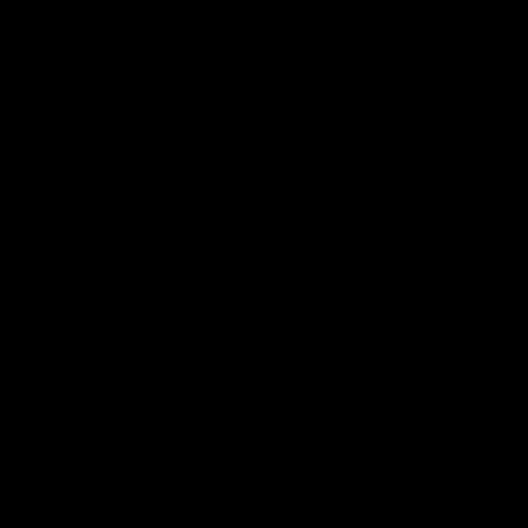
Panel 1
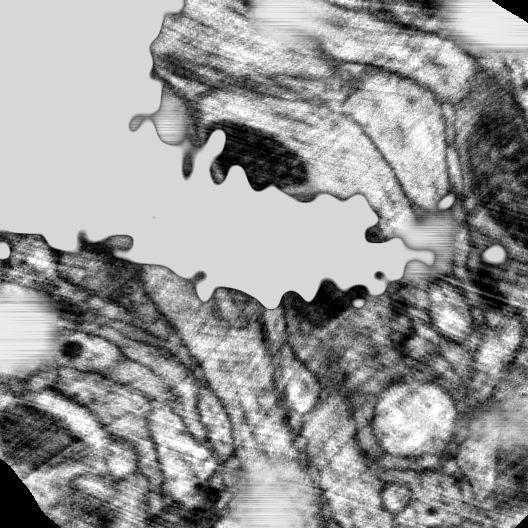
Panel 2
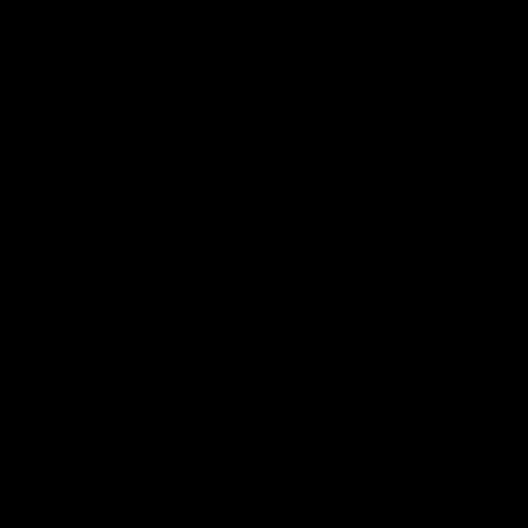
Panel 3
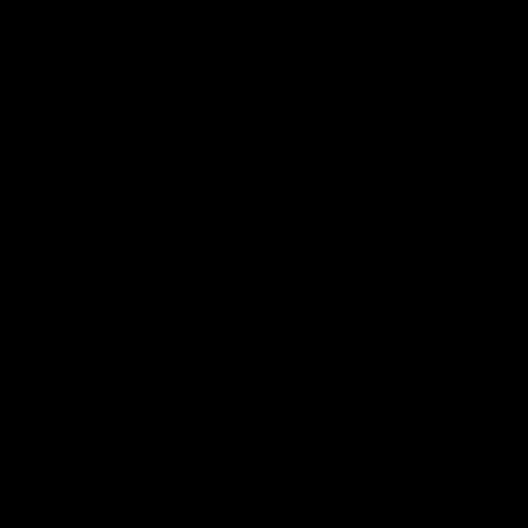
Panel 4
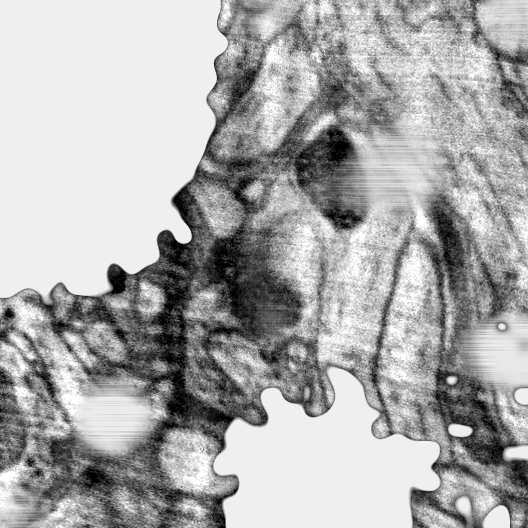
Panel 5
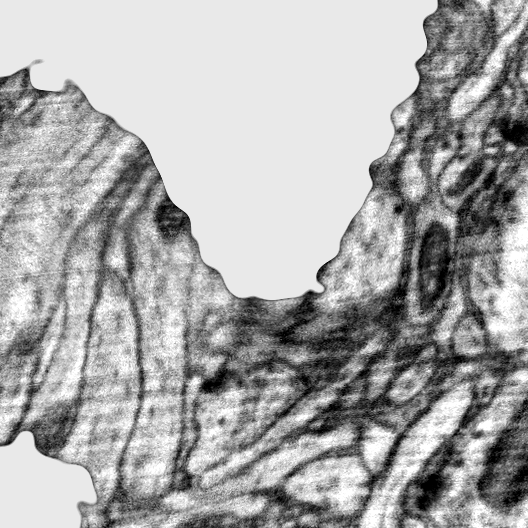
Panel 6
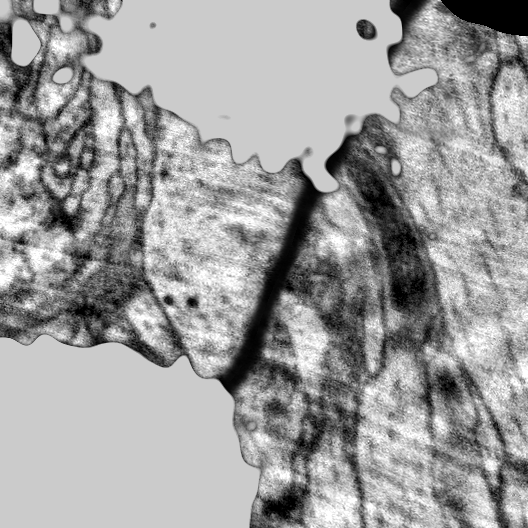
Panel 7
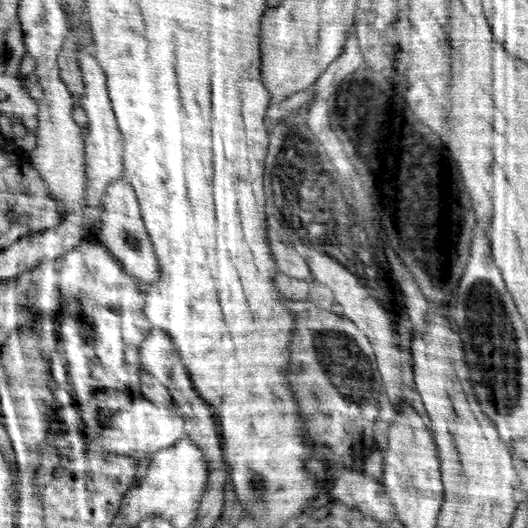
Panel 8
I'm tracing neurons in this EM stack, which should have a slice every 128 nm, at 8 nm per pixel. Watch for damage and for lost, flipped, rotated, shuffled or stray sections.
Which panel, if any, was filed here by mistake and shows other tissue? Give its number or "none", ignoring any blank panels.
none

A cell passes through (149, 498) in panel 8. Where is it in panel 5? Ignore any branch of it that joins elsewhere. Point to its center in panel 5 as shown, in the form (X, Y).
(194, 463)

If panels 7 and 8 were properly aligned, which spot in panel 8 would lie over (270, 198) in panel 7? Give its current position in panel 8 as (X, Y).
(227, 130)

